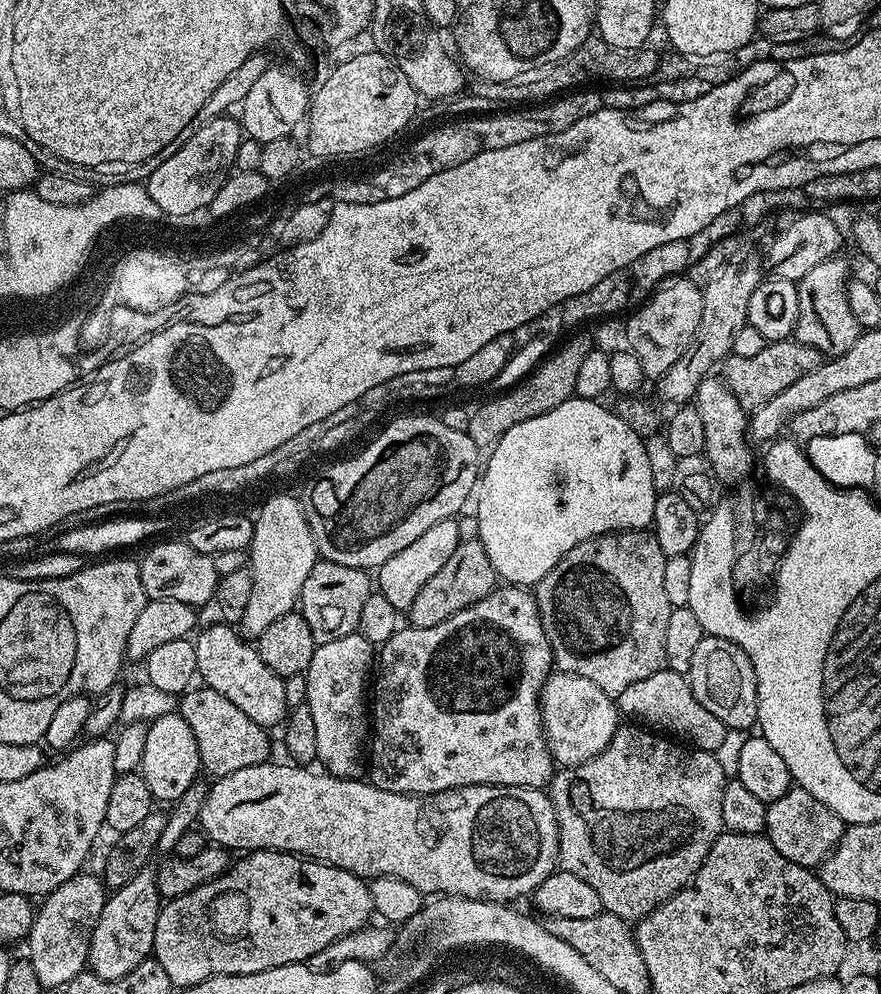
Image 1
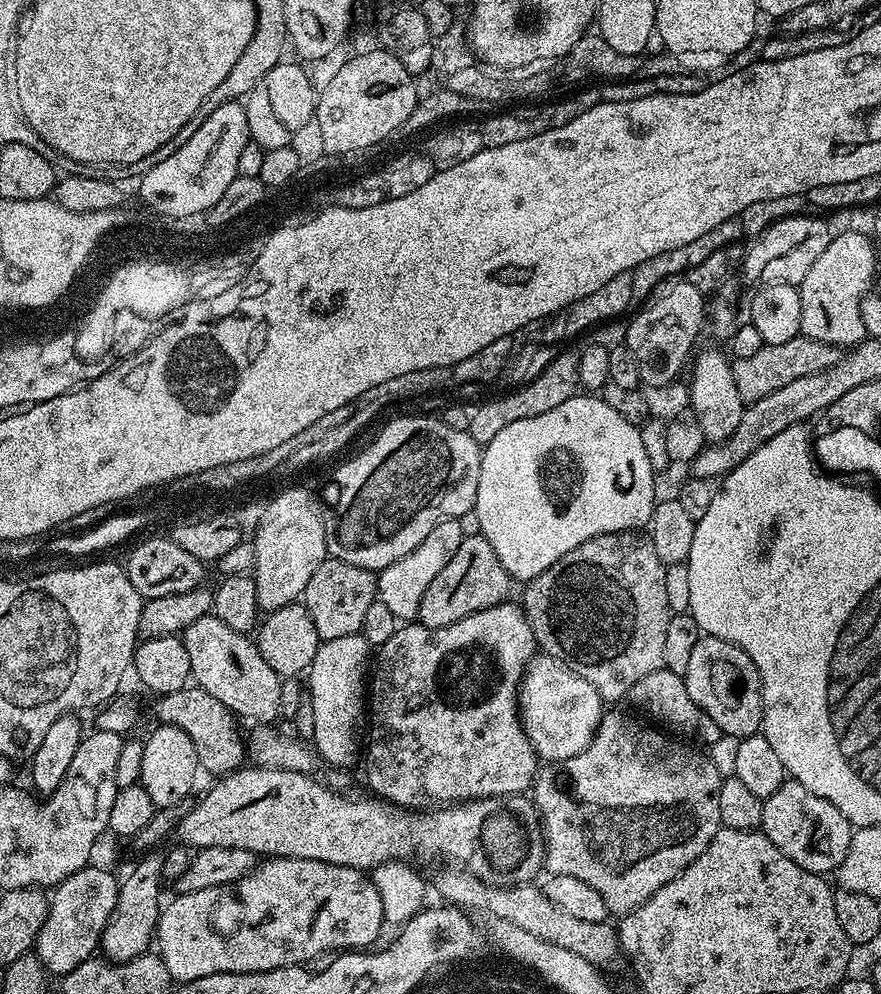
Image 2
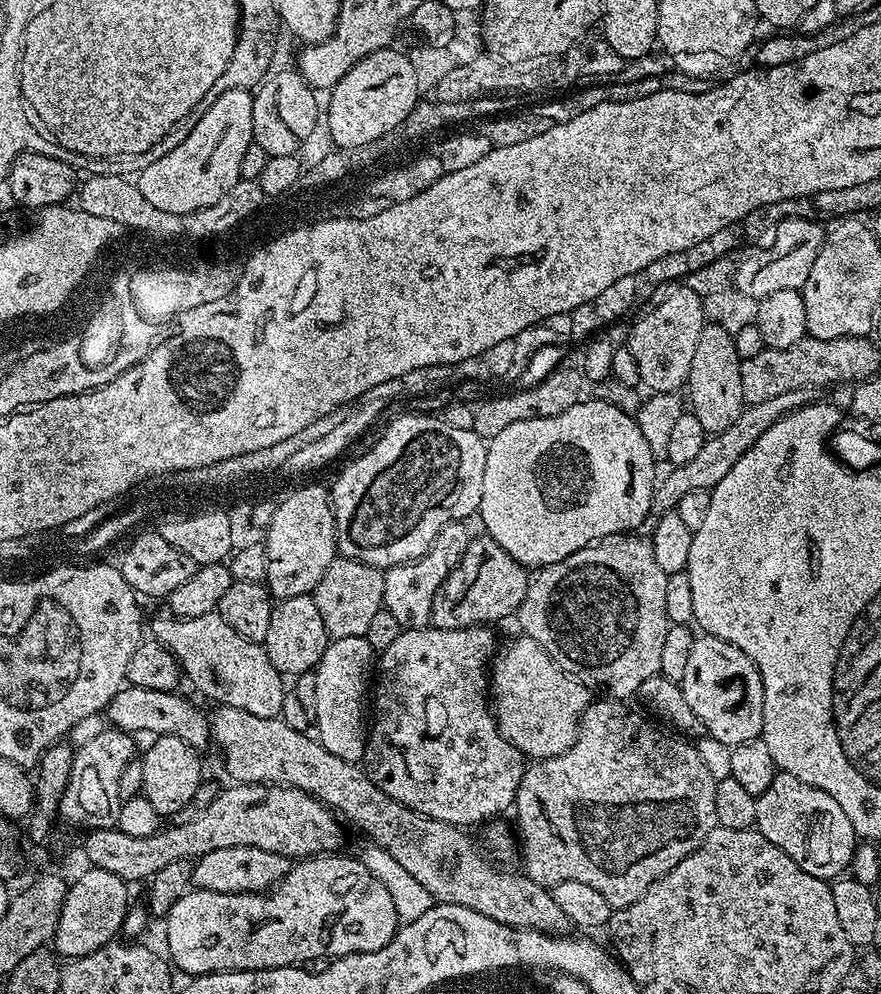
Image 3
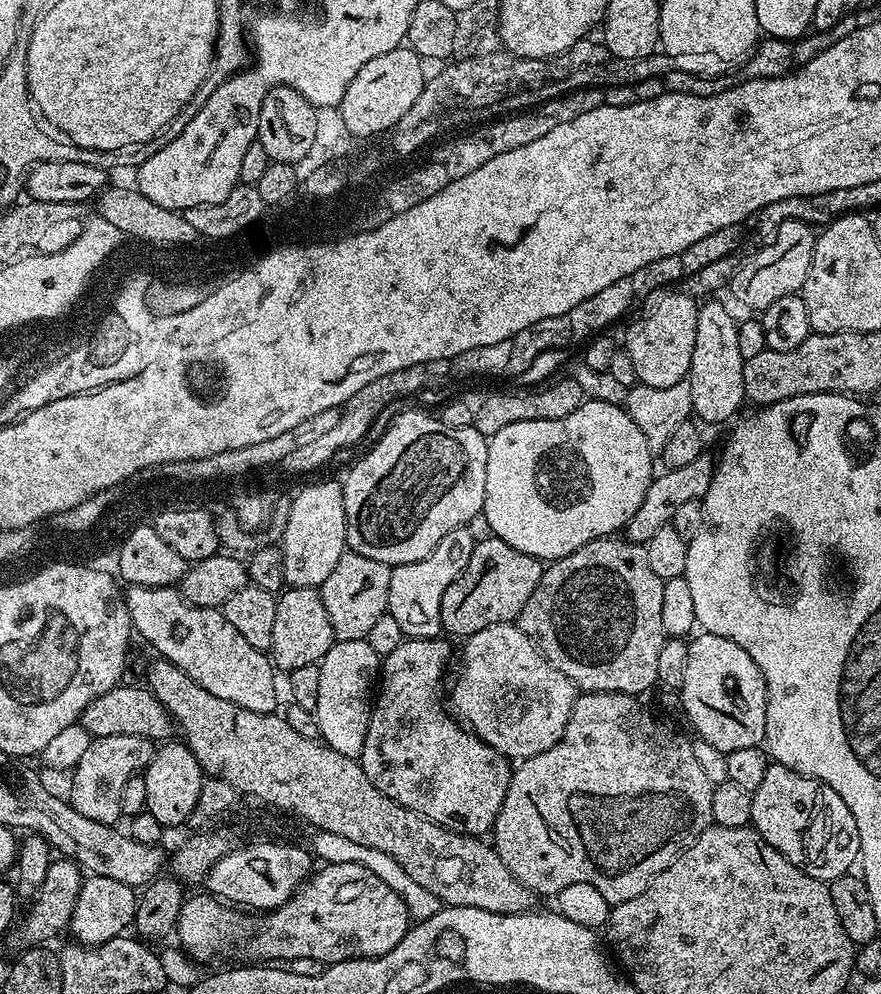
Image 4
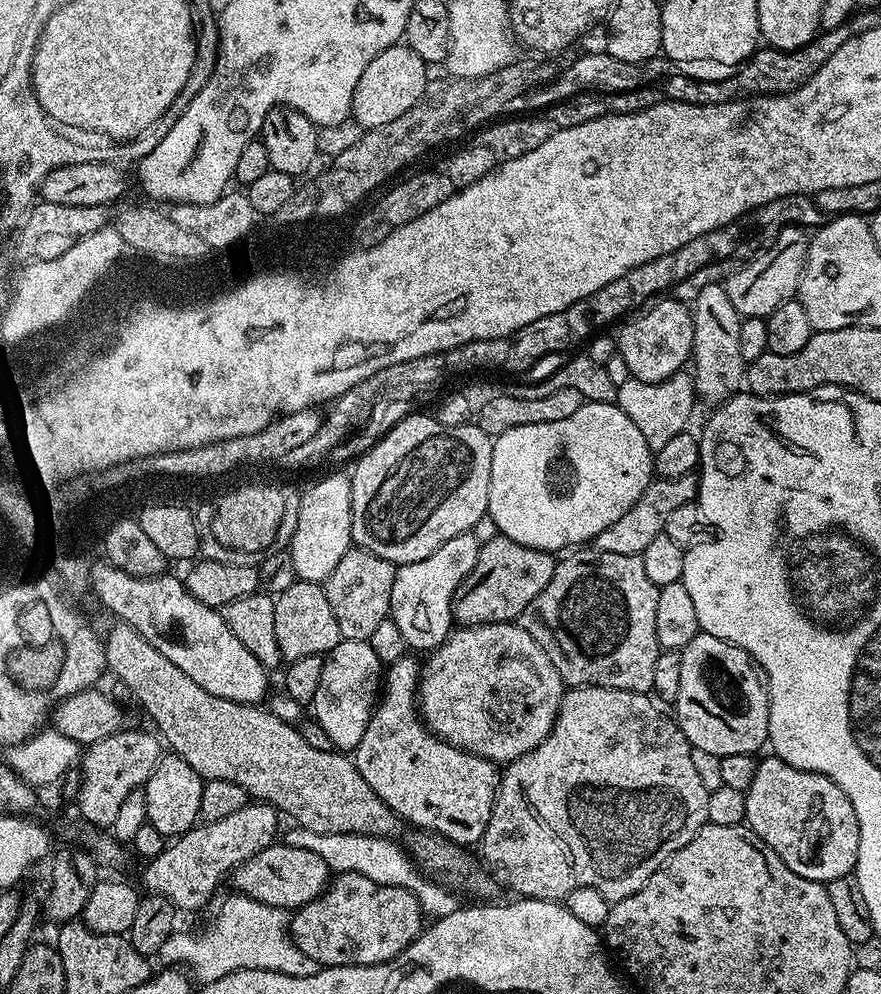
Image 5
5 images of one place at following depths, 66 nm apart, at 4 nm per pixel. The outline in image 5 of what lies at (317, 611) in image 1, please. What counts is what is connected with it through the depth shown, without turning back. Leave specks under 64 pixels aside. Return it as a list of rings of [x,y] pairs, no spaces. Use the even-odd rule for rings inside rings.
[[[355,546],[349,548],[346,554],[342,554],[342,562],[334,566],[334,570],[323,581],[326,599],[334,610],[334,619],[338,621],[338,630],[341,637],[346,640],[368,640],[370,634],[383,620],[390,616],[390,590],[394,590],[394,578],[396,577],[397,565],[392,564],[386,558],[378,558],[378,554],[370,554],[365,548]]]

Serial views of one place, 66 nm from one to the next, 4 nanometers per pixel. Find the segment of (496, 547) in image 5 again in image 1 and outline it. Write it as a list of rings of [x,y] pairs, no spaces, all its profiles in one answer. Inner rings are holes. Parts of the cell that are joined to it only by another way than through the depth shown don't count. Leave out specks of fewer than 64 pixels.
[[[479,539],[460,541],[458,550],[450,554],[442,570],[418,590],[412,605],[406,609],[406,620],[411,627],[425,628],[438,626],[438,622],[446,622],[450,614],[458,614],[458,610],[466,610],[474,602],[486,598],[497,587],[498,577],[494,566],[490,566],[490,558],[486,558],[486,550],[480,545]]]

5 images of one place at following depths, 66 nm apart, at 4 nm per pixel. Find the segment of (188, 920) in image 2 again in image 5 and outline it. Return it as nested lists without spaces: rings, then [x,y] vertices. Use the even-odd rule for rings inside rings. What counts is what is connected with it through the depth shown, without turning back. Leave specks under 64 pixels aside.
[[[341,872],[327,891],[290,916],[292,940],[318,966],[381,964],[406,950],[422,931],[422,913],[411,888],[375,884],[357,872]]]

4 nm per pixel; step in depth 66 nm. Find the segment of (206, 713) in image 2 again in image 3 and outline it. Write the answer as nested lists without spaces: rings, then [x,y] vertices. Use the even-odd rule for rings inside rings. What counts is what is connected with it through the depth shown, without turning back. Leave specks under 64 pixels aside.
[[[125,686],[120,693],[108,703],[106,720],[113,729],[137,734],[152,732],[153,737],[177,736],[191,748],[203,750],[210,744],[210,720],[198,705],[179,691],[163,692],[162,690],[144,689],[142,686]]]

